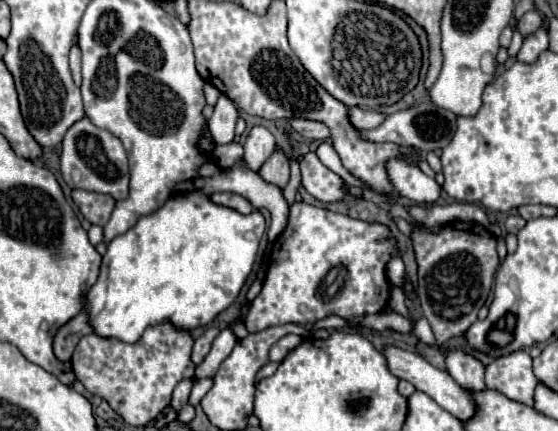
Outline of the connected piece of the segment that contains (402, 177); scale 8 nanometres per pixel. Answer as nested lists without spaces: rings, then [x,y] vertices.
[[[395,159],[387,163],[387,171],[395,185],[395,191],[401,197],[407,197],[419,205],[425,205],[425,203],[433,205],[441,197],[441,185],[435,179],[427,177],[419,167],[413,167],[401,159]]]

